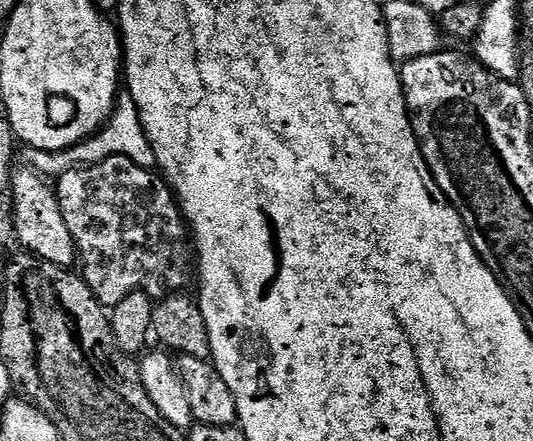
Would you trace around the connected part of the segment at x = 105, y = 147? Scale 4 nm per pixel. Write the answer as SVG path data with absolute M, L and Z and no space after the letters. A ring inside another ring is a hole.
M122 96L117 99L106 125L98 133L93 134L90 138L85 138L71 150L35 153L32 166L42 176L48 176L48 174L61 176L75 168L95 166L96 163L108 160L112 156L130 158L137 166L142 166L145 170L154 170L156 166L150 141L146 138L146 133L140 124L138 110L135 108L134 101L128 96Z

